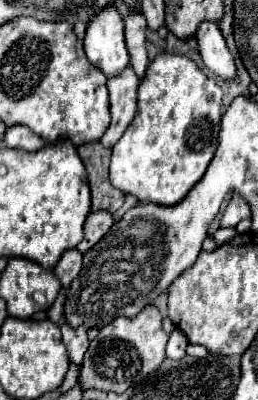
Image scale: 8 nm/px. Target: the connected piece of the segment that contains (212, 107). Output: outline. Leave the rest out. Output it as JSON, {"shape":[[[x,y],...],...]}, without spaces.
{"shape":[[[158,54],[140,82],[138,88],[138,110],[124,136],[112,148],[110,182],[124,194],[136,196],[140,202],[154,202],[172,206],[178,204],[194,184],[204,176],[216,148],[220,134],[220,120],[224,114],[222,90],[208,78],[188,56],[180,54]]]}

